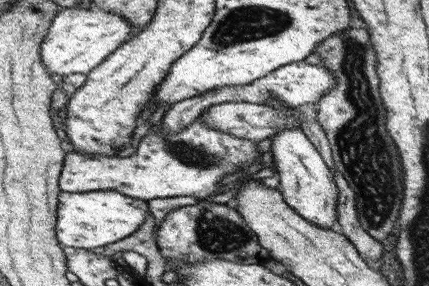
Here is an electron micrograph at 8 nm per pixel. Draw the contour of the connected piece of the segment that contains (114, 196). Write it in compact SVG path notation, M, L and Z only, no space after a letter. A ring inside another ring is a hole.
M60 191L55 210L54 235L62 247L94 249L114 243L130 235L142 224L147 202L120 195L118 191L86 191L86 193L66 193Z

